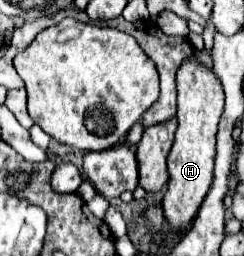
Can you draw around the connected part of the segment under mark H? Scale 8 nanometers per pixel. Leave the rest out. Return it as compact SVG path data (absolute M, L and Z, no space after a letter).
M199 50L187 56L177 72L177 132L175 142L167 158L169 166L169 188L163 196L163 214L167 222L181 230L189 226L191 218L199 210L213 182L213 156L215 156L215 134L219 116L223 112L223 88L213 68L205 68L199 62Z

